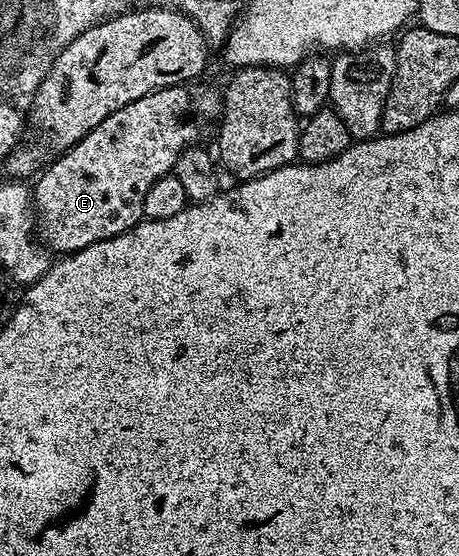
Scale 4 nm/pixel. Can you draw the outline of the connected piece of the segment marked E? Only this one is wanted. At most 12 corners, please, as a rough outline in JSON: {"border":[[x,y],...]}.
{"border":[[170,85],[113,111],[38,174],[52,254],[144,220],[220,94]]}

